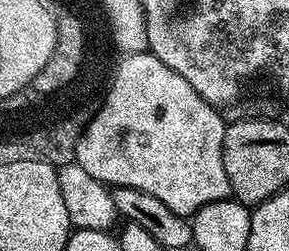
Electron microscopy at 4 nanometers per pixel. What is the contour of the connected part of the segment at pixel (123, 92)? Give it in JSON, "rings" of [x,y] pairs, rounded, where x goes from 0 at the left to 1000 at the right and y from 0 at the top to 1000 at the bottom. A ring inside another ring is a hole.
{"rings":[[[522,207],[450,215],[419,227],[405,299],[388,315],[398,359],[360,426],[360,446],[304,522],[304,542],[277,574],[273,657],[325,701],[325,717],[374,749],[433,741],[519,765],[543,797],[561,797],[588,845],[661,861],[730,805],[779,801],[803,753],[782,717],[782,669],[768,669],[768,542],[779,474],[761,474],[765,442],[734,422],[616,287],[602,287]]]}

